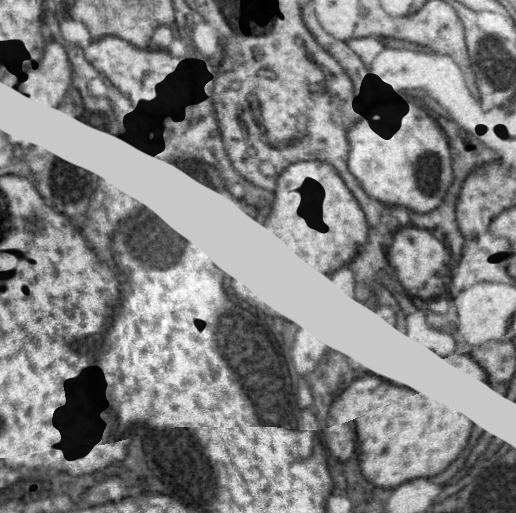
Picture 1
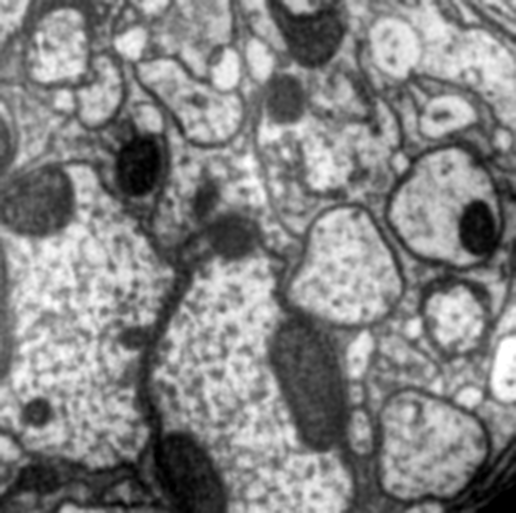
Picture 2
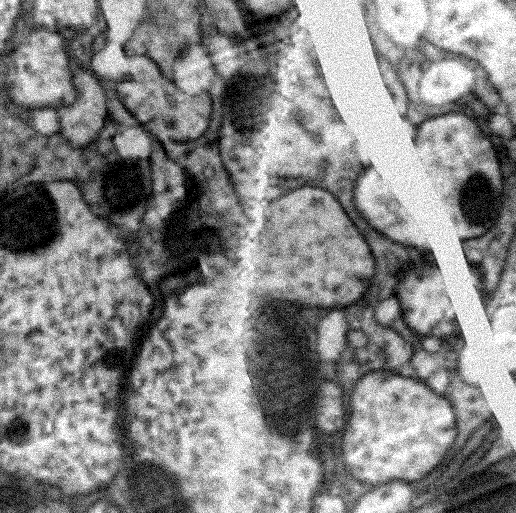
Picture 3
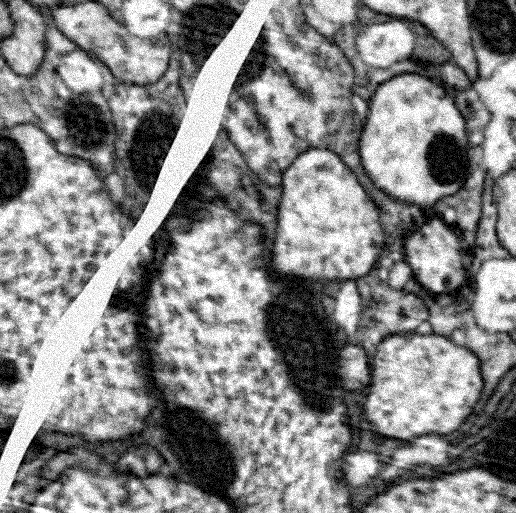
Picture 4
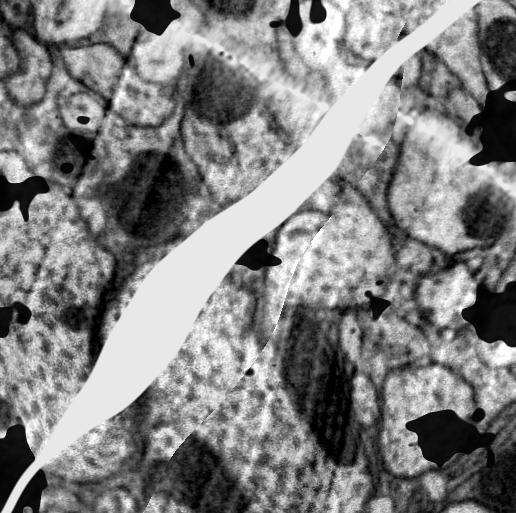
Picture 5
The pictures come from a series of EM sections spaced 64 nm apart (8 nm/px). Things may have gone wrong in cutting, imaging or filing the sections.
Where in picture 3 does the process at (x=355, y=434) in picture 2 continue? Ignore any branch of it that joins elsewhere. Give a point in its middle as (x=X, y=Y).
(x=329, y=415)

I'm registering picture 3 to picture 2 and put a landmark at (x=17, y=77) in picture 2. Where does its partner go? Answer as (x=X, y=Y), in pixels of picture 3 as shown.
(x=0, y=98)

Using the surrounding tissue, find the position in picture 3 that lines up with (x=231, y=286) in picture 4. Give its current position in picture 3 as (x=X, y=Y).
(x=213, y=357)

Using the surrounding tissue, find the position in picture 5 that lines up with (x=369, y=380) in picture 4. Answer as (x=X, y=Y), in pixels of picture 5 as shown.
(x=382, y=415)

